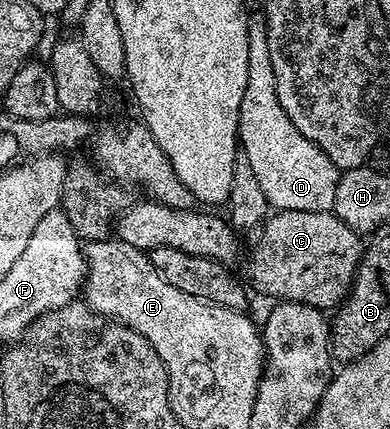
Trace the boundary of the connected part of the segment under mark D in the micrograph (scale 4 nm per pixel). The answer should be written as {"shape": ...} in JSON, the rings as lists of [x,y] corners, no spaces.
{"shape":[[[250,54],[247,58],[247,90],[243,90],[237,131],[240,151],[247,154],[259,187],[274,209],[332,212],[339,170],[315,142],[295,130],[291,118],[287,118],[287,110],[277,101],[271,58],[268,54],[260,55]]]}

